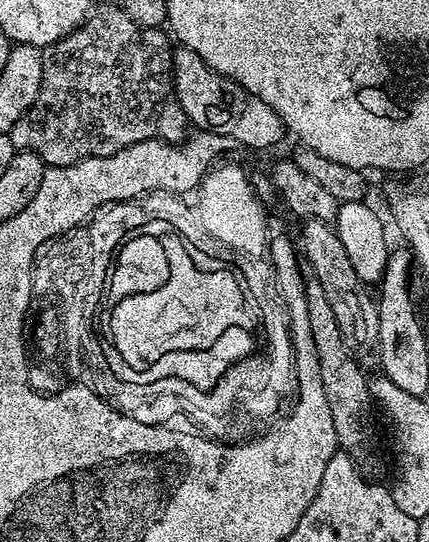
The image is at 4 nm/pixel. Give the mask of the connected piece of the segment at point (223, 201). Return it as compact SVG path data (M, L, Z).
M234 164L213 167L204 177L198 190L203 193L200 200L198 221L211 239L237 253L257 256L269 249L268 218L264 206L256 195L247 174Z

